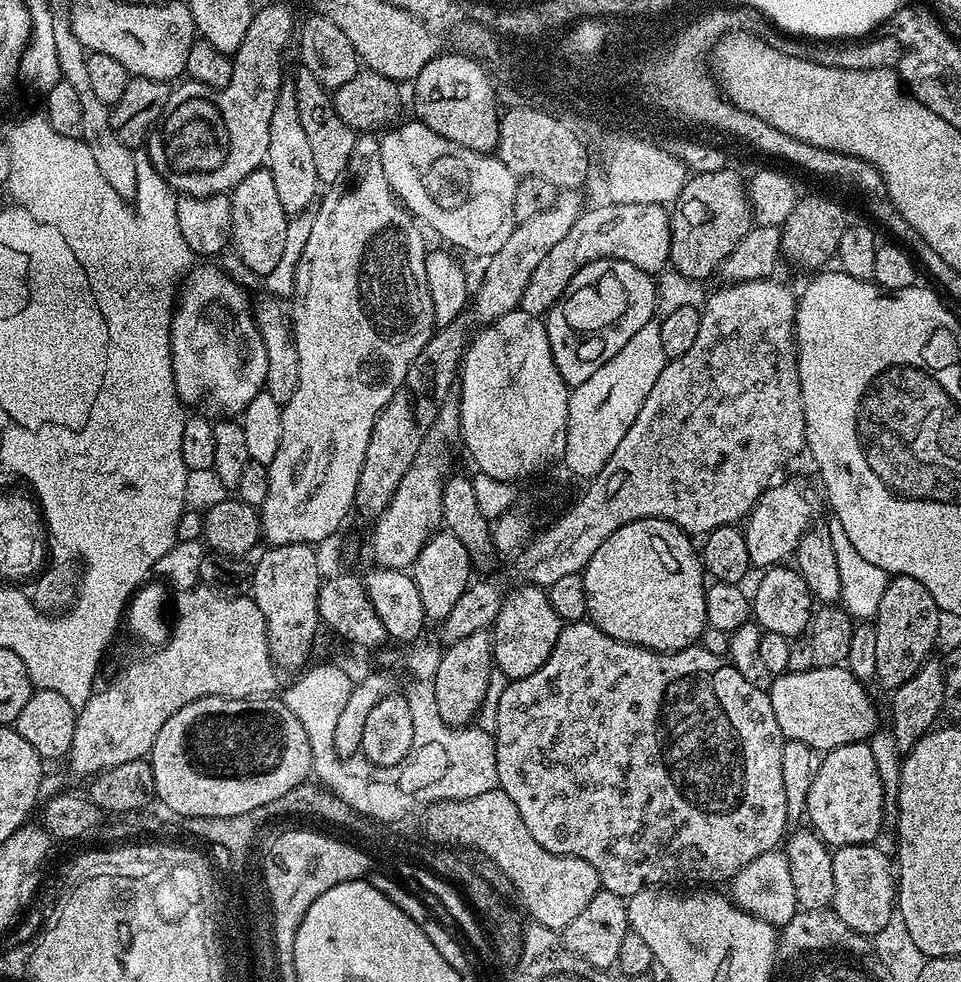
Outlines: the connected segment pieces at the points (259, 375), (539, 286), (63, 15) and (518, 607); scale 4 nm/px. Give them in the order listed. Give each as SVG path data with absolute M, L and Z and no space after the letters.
M204 262L204 264L199 268L199 266L193 267L191 271L185 275L179 289L178 303L172 314L172 369L174 370L174 386L176 387L176 392L179 394L181 401L185 405L191 406L191 404L200 404L205 400L208 404L213 404L218 411L224 412L220 414L240 414L246 406L250 406L250 402L256 397L260 392L264 391L264 383L266 382L266 370L268 369L268 359L266 358L266 346L262 342L260 337L260 332L256 328L256 322L251 311L243 312L239 308L239 304L244 304L248 300L248 296L239 288L237 281L233 277L229 276L227 272L224 271L223 267L214 265L212 262Z
M603 202L597 208L585 207L580 216L570 226L566 238L555 246L550 246L550 254L538 262L534 274L526 282L526 290L520 299L519 311L531 316L543 317L549 308L560 300L566 290L570 278L582 266L595 260L617 260L630 262L630 266L638 266L638 270L649 274L657 274L669 263L671 250L672 220L668 208L662 204L633 203L614 204Z
M63 5L53 7L52 18L54 20L54 46L57 47L58 64L61 77L74 86L74 91L82 101L82 126L79 137L86 146L90 146L90 154L94 162L98 165L100 173L106 177L106 182L114 186L114 191L129 202L136 199L136 186L138 184L138 170L136 169L137 153L133 149L126 147L114 134L112 129L112 113L109 105L94 94L94 85L90 83L90 70L88 69L88 52L78 38L74 36L73 28L70 26L68 11Z
M525 583L519 587L501 599L500 609L490 629L494 668L507 676L509 681L521 680L534 674L534 670L546 662L562 627L558 614L554 614L554 608L550 606L545 589Z

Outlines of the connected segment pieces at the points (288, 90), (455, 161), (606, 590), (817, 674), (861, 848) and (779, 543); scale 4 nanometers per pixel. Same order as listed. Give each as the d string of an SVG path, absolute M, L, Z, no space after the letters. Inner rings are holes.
M291 86L281 87L278 100L270 114L270 146L266 167L270 176L274 178L274 186L282 202L282 210L288 213L289 217L296 218L299 212L306 211L308 207L309 211L313 207L318 196L316 187L322 184L322 178L314 166L314 154L310 150L306 130L298 119L296 90Z
M409 118L405 124L399 124L389 127L383 133L385 136L379 137L382 174L386 174L386 182L392 187L392 195L429 233L437 232L446 243L453 244L448 245L453 249L461 248L472 256L490 257L498 254L517 223L514 214L514 190L518 179L516 175L505 168L495 154L475 152L466 146L458 146L458 142L436 137L434 130L430 130L430 126L426 126L421 120ZM432 143L436 143L436 169L432 176L428 176L428 155L432 152Z
M646 518L645 520L635 520L610 534L598 550L590 558L583 570L584 589L586 590L586 613L587 619L596 625L598 630L602 630L610 638L621 640L624 644L636 644L639 648L649 648L655 652L681 652L684 648L691 648L699 641L704 633L708 619L706 618L706 604L704 589L706 587L706 573L704 570L704 561L700 558L697 545L692 545L693 537L687 532L683 532L678 526L674 526L668 520L659 520L658 518Z
M846 666L838 668L811 668L801 672L781 672L773 679L767 689L770 706L774 706L774 718L778 718L778 726L785 740L797 740L810 746L813 753L823 754L838 746L846 746L857 742L871 741L872 736L881 727L880 716L876 713L876 704L867 692L865 685L850 674Z
M875 843L855 844L842 846L832 852L832 902L831 911L836 911L836 916L845 924L849 933L873 938L881 935L884 928L894 920L894 909L898 904L898 888L894 883L894 876L888 873L888 864L884 861L882 853L876 849Z
M773 483L765 488L763 494L756 499L756 505L746 517L746 523L743 525L742 531L746 538L746 550L748 551L748 562L753 569L763 570L779 565L781 562L793 555L798 546L798 542L802 538L802 534L808 531L813 523L812 517L812 500L808 497L808 492L800 484L779 484Z

